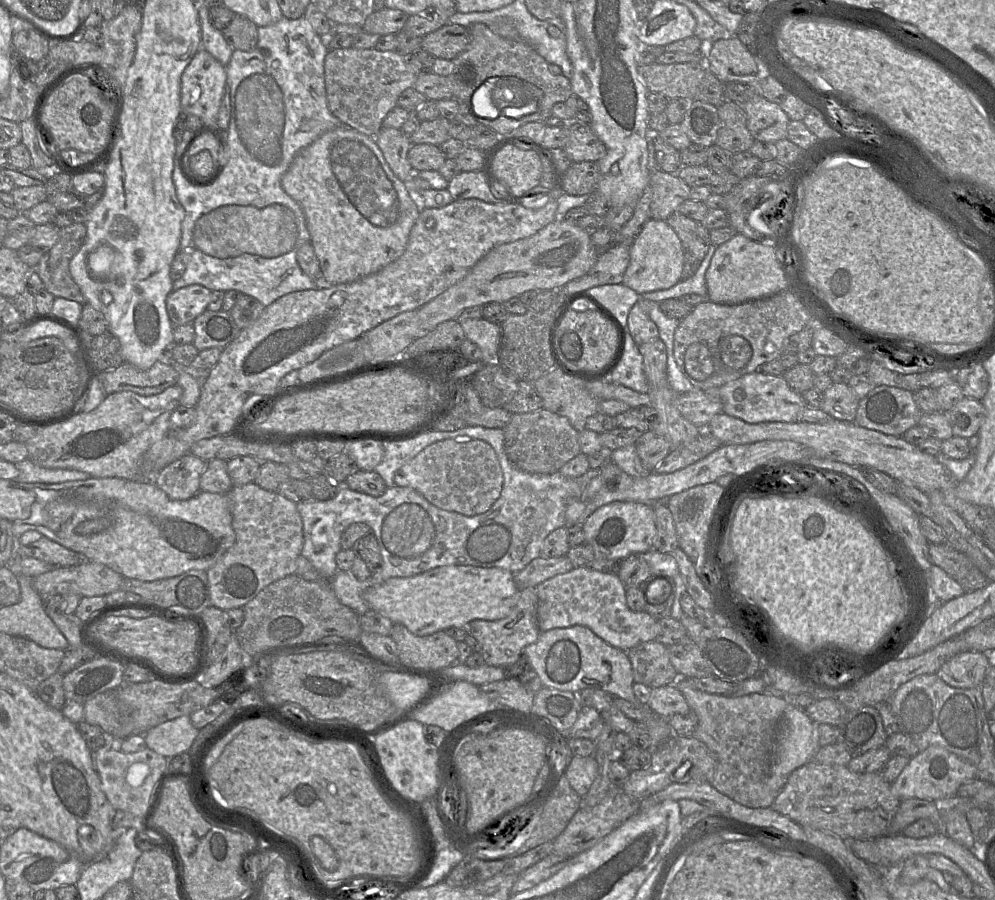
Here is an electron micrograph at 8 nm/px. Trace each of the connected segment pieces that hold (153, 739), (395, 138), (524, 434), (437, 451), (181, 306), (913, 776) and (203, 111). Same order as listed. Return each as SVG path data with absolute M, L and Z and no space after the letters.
M183 715L151 728L144 734L144 739L147 748L171 759L188 752L198 733L189 715Z
M382 127L375 138L393 173L403 182L410 181L415 171L408 160L409 136L401 129Z
M544 408L524 414L513 414L503 430L507 457L516 468L524 472L553 474L581 453L579 432L570 421Z
M471 437L430 444L407 461L394 476L395 486L413 488L434 506L468 517L487 512L500 497L503 483L503 472L493 447Z
M199 284L172 291L166 298L166 310L173 326L193 323L207 310L210 299L211 290Z
M929 746L910 758L890 785L893 794L899 799L946 800L956 797L959 787L975 778L977 769L973 764L940 746Z
M201 48L194 55L181 76L182 113L189 113L199 117L204 123L204 128L212 132L220 133L221 131L221 128L217 126L217 117L227 85L226 76L226 67L204 48Z

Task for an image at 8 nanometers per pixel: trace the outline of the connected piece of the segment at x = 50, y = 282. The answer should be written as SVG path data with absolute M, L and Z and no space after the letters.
M73 223L60 228L56 244L43 254L35 270L44 283L44 288L55 297L65 298L84 305L87 300L70 273L70 261L85 242L87 227Z

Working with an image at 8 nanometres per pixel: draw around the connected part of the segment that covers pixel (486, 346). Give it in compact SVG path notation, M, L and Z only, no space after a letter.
M484 318L465 319L460 322L466 339L475 343L484 355L484 363L498 362L501 344L501 324L492 323Z

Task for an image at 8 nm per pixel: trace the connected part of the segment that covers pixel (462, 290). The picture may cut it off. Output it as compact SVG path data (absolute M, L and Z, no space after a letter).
M560 217L528 238L494 247L463 279L417 309L419 335L444 321L457 319L466 308L490 302L504 304L529 290L555 291L585 275L599 256L590 236L576 222L566 222Z

